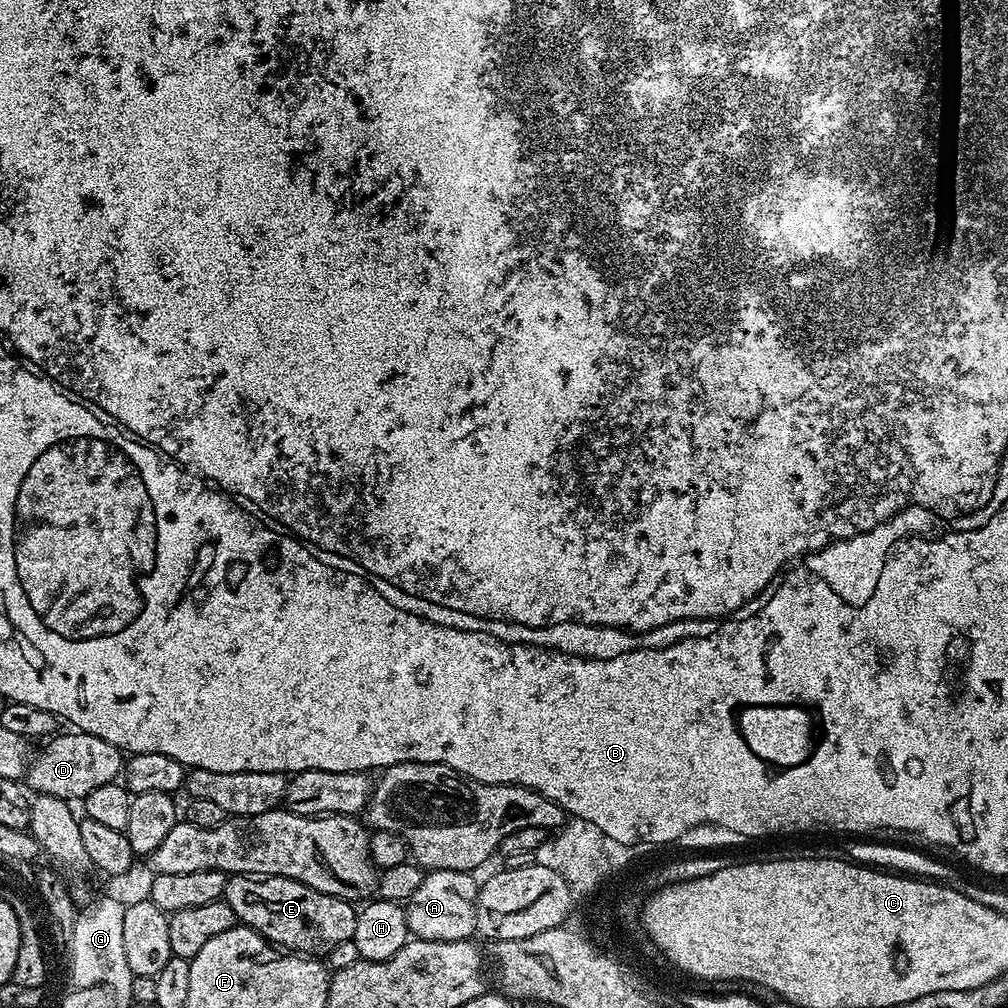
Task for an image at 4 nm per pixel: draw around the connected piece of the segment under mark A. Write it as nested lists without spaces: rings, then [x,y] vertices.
[[[434,870],[425,875],[422,886],[404,904],[408,931],[418,940],[458,942],[472,940],[476,931],[476,899],[480,893],[472,872]]]

